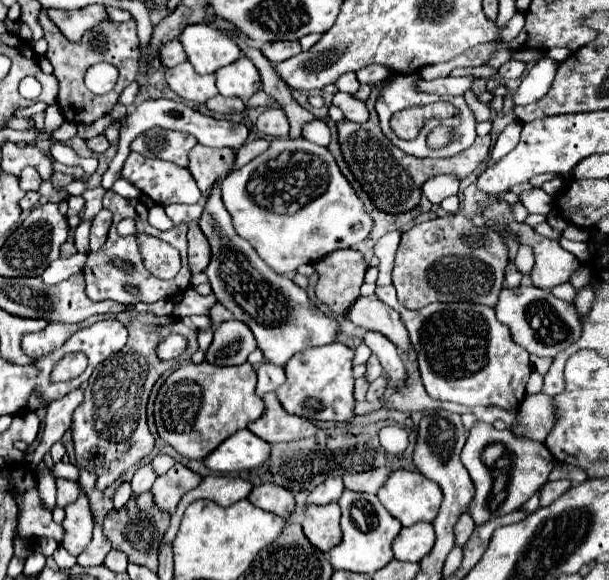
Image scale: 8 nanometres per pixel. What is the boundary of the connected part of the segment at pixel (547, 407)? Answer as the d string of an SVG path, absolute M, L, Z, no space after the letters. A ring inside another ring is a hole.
M544 393L528 395L520 407L520 419L516 435L524 435L528 439L544 442L552 430L554 409L552 397L544 397Z

